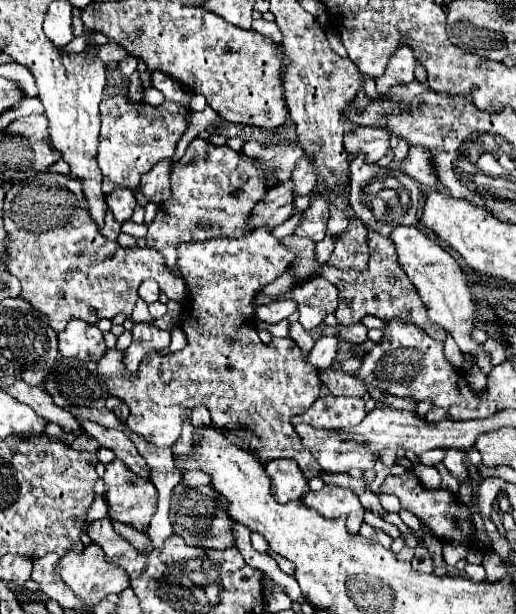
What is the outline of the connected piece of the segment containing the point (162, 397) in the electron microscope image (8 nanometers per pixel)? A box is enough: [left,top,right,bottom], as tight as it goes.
[98,227,324,479]

